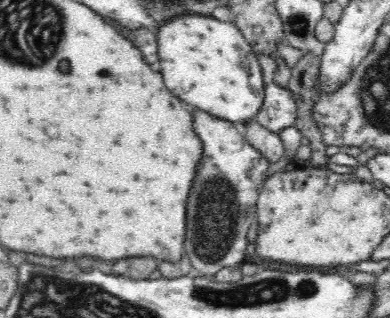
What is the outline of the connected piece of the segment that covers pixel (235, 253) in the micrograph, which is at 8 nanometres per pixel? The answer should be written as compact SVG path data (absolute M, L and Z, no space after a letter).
M190 108L192 127L199 136L201 158L187 196L184 250L199 274L213 276L222 268L243 263L247 231L256 220L256 200L271 162L245 139L239 124L201 109Z

